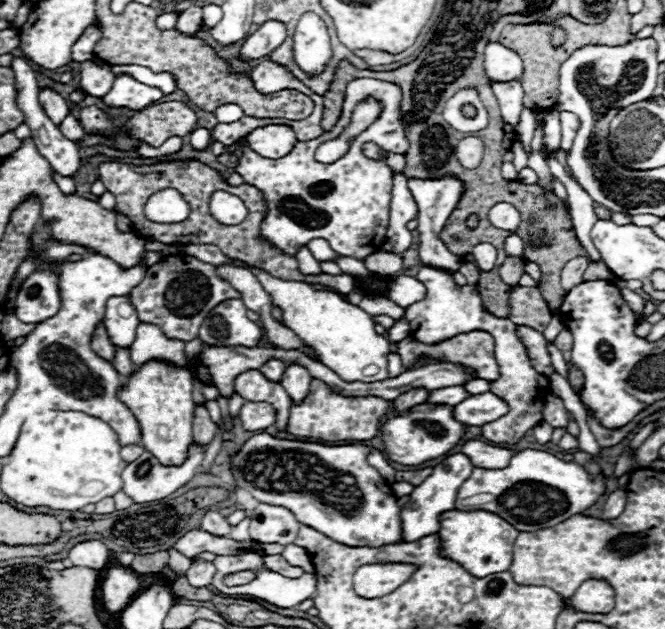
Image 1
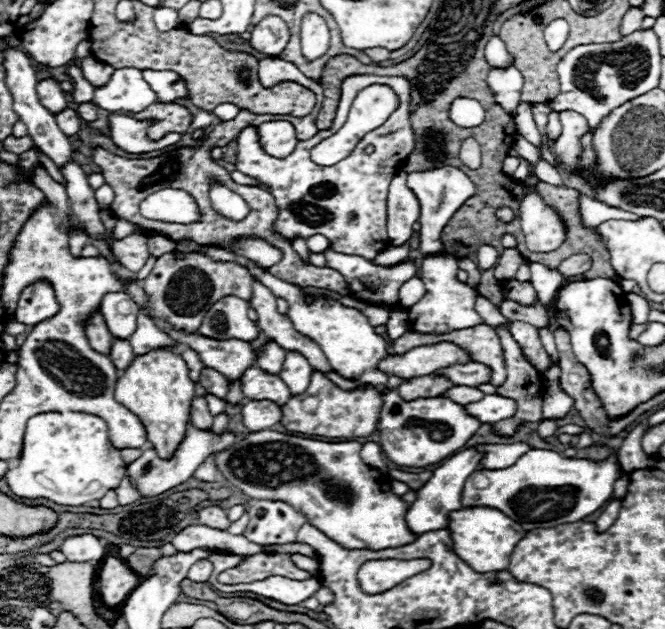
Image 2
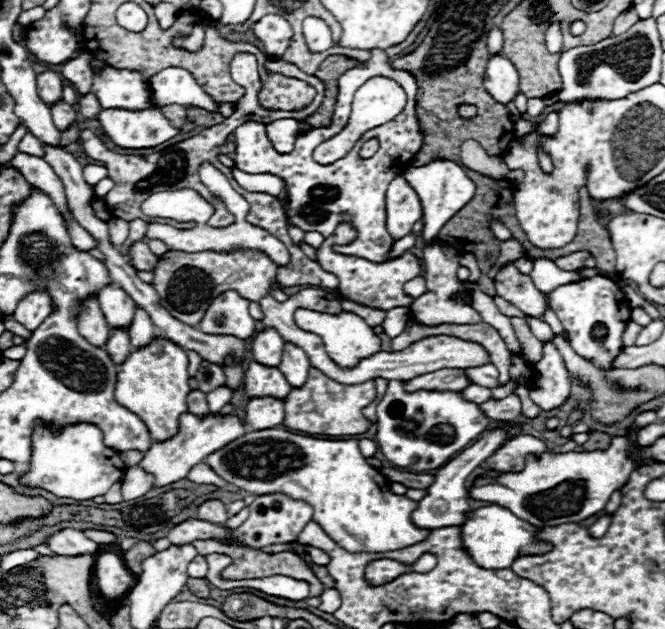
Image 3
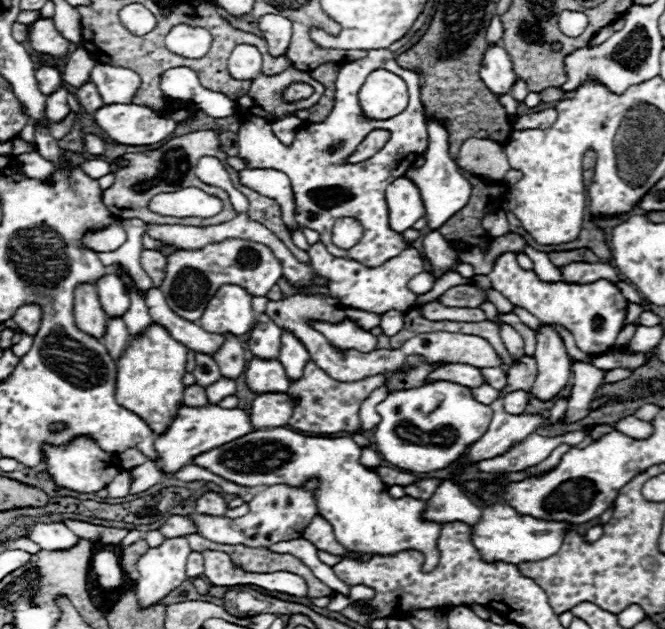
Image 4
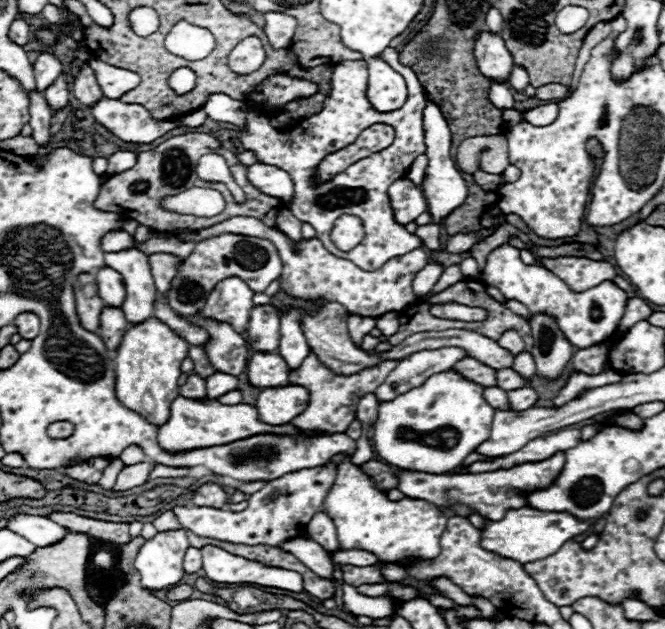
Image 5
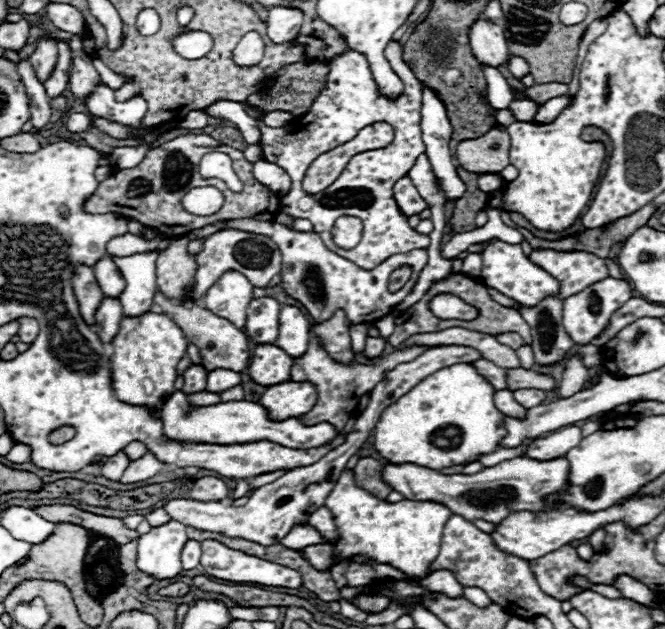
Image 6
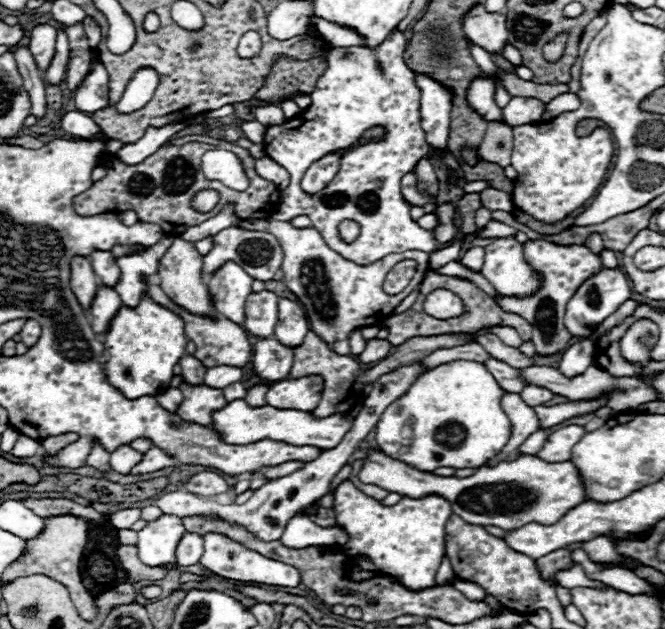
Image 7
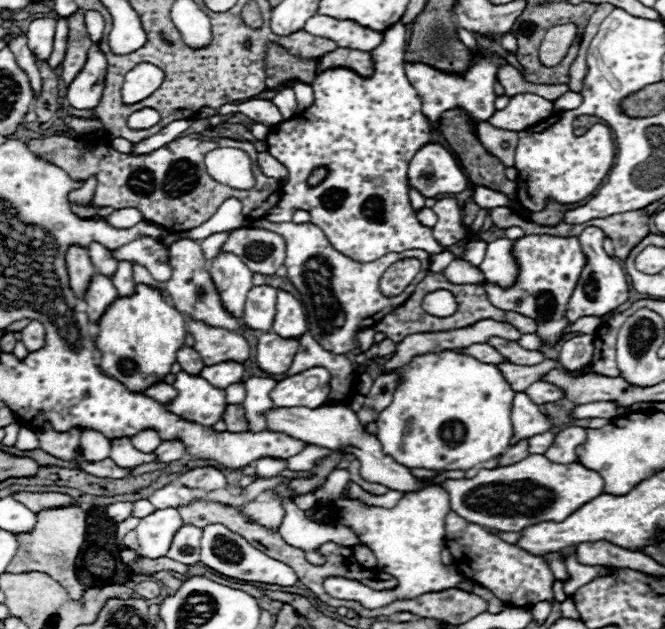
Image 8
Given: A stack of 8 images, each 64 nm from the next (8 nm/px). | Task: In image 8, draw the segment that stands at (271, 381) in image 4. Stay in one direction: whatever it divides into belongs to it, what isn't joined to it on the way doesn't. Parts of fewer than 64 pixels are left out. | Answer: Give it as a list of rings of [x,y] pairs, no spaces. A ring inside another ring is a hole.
[[[272,330],[262,332],[258,336],[256,362],[264,372],[268,372],[272,376],[284,374],[284,372],[288,372],[298,346],[300,346],[300,340],[284,340],[282,336],[278,336]]]

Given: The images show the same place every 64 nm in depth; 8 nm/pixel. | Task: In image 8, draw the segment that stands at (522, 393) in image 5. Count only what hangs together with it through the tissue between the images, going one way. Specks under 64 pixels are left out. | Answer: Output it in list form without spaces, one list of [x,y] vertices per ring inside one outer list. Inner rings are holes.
[[[538,380],[532,386],[528,386],[528,396],[536,402],[536,404],[546,404],[546,402],[558,402],[562,398],[566,398],[564,390],[546,382],[546,380]]]

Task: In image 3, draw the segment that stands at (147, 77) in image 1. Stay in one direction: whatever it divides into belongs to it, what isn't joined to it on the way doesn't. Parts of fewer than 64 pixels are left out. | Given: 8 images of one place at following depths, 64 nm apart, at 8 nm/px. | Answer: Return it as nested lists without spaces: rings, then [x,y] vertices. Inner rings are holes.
[[[166,68],[152,78],[152,88],[156,92],[156,106],[166,104],[184,104],[198,106],[206,112],[220,112],[220,102],[208,96],[192,74],[184,68]]]

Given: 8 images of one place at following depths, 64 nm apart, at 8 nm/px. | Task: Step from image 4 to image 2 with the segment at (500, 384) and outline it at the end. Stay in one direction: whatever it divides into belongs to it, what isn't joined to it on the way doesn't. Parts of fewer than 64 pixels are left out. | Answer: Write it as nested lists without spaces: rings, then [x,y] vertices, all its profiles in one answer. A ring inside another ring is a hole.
[[[458,364],[458,366],[448,366],[448,368],[440,368],[436,370],[444,376],[448,376],[454,384],[468,384],[468,386],[480,386],[490,382],[490,370],[486,364]]]

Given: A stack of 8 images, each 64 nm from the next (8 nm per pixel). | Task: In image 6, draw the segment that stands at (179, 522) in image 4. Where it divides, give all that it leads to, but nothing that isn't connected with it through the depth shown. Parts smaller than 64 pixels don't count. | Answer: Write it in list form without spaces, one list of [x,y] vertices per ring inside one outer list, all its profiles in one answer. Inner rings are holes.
[[[156,508],[156,510],[150,510],[146,516],[144,516],[152,526],[160,526],[160,524],[166,524],[170,518],[166,516],[166,512],[162,508]]]

